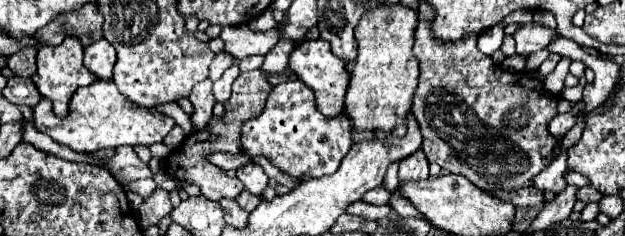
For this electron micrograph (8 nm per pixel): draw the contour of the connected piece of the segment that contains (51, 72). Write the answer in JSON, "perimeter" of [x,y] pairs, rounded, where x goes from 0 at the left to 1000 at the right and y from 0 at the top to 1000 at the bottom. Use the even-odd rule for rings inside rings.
{"perimeter":[[[104,161],[101,186],[94,186],[94,195],[62,203],[62,229],[59,229],[59,314],[50,339],[59,364],[59,381],[72,415],[78,415],[85,432],[88,483],[91,492],[104,492],[104,483],[110,483],[110,424],[120,398],[120,381],[130,373],[130,364],[149,356],[155,339],[155,322],[149,322],[133,280],[133,195],[130,195],[130,178],[123,178],[117,161]]]}

